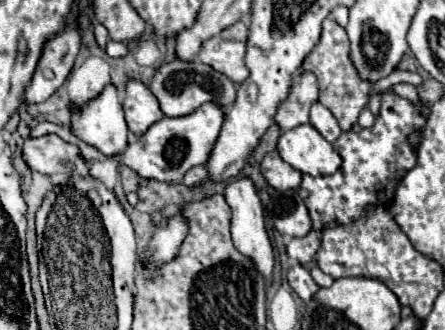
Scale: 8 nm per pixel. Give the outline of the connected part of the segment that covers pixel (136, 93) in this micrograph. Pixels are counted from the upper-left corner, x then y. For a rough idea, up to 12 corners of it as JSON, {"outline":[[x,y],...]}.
{"outline":[[136,80],[126,84],[128,130],[142,136],[164,118],[156,96]]}

